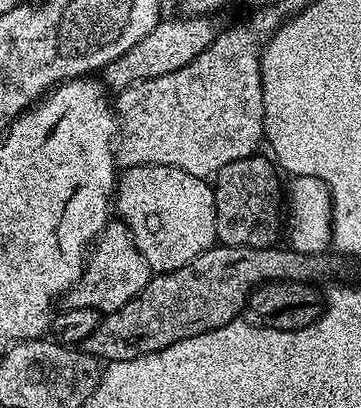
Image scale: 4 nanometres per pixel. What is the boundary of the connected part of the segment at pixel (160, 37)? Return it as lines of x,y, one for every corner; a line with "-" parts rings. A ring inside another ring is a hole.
181,16
182,18
170,18
159,20
156,28
144,36
137,44
132,44
124,56
112,60
100,71
100,78
111,91
121,92
129,86
135,86
137,82
152,80
156,76
168,76
168,72
176,72
184,68
204,48
208,48
218,37
219,27
214,27
213,17
210,16
-
114,89
114,90
113,90

